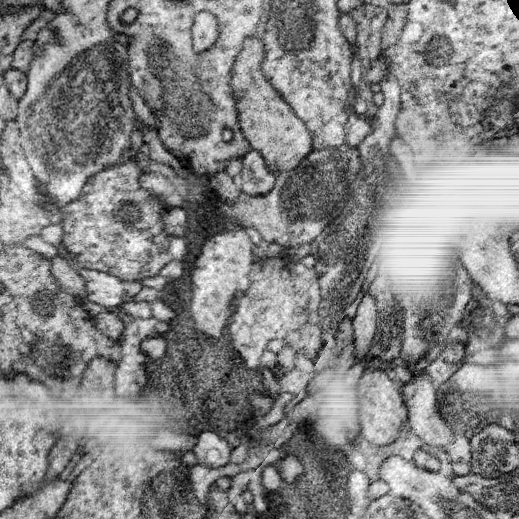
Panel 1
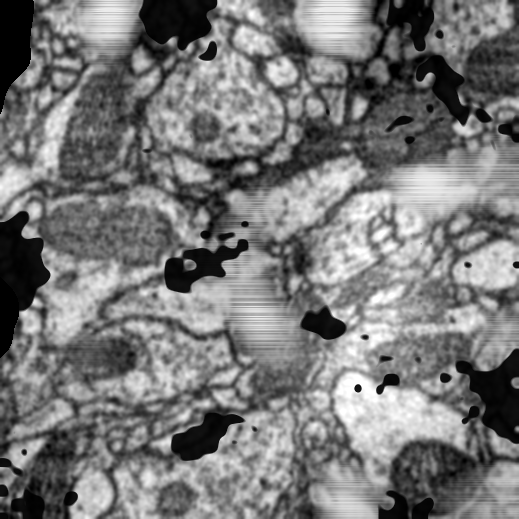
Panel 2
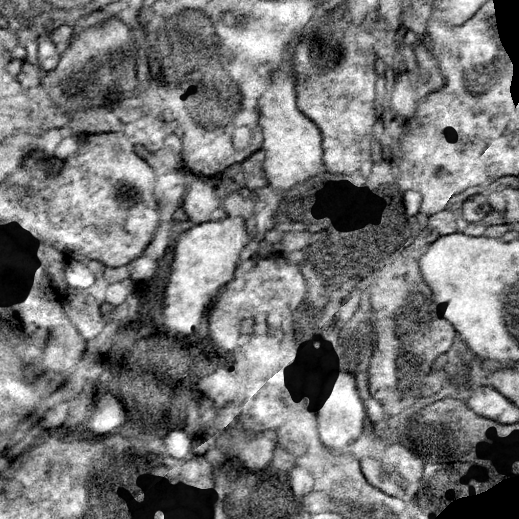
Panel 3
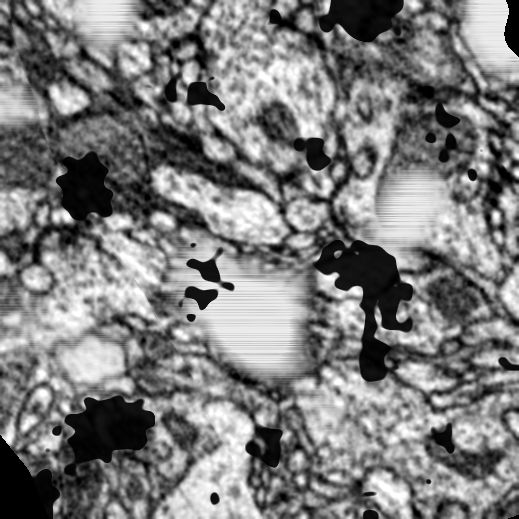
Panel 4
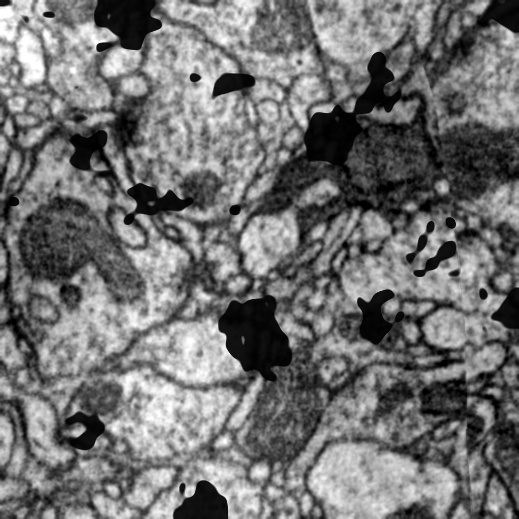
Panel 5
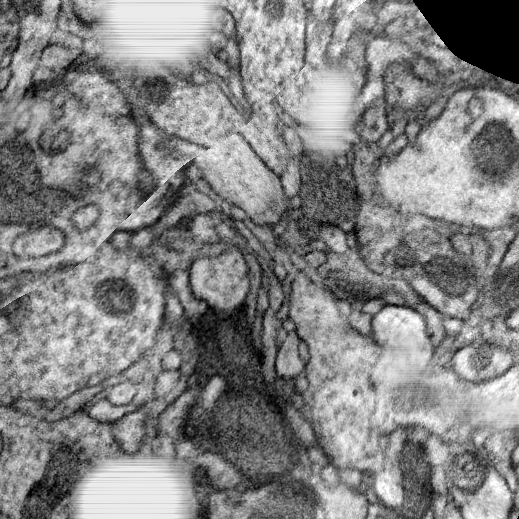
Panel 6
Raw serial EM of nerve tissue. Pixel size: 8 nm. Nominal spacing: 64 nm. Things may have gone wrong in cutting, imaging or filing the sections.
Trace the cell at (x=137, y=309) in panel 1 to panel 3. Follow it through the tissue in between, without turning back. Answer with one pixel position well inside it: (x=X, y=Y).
(x=117, y=292)

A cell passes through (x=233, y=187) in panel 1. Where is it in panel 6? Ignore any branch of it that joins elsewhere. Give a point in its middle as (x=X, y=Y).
(x=227, y=234)

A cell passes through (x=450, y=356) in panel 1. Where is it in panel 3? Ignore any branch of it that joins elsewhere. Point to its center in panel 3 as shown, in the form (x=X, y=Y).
(x=432, y=383)

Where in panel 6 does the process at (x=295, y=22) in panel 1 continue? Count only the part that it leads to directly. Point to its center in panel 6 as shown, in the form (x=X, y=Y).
(x=207, y=115)

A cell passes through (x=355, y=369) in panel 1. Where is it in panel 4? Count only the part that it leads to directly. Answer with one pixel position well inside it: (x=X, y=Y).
(x=150, y=376)

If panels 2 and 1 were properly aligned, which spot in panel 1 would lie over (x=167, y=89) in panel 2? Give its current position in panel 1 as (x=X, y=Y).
(x=80, y=197)

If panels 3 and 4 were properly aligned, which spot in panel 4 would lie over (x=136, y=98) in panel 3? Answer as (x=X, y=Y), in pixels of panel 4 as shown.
(x=379, y=106)

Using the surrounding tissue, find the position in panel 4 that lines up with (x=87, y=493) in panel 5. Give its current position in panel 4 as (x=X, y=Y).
(x=487, y=379)

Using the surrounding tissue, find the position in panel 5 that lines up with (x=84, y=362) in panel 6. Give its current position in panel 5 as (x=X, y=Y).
(x=221, y=117)

